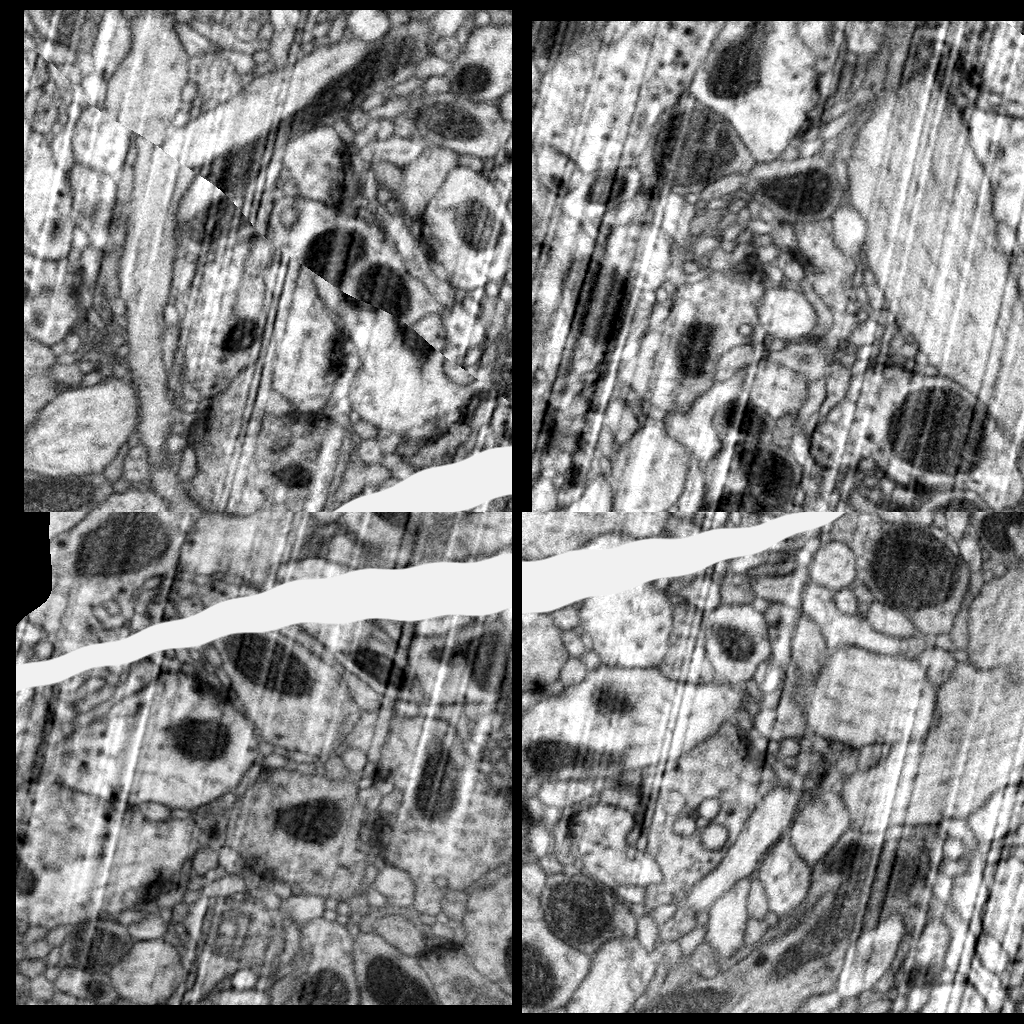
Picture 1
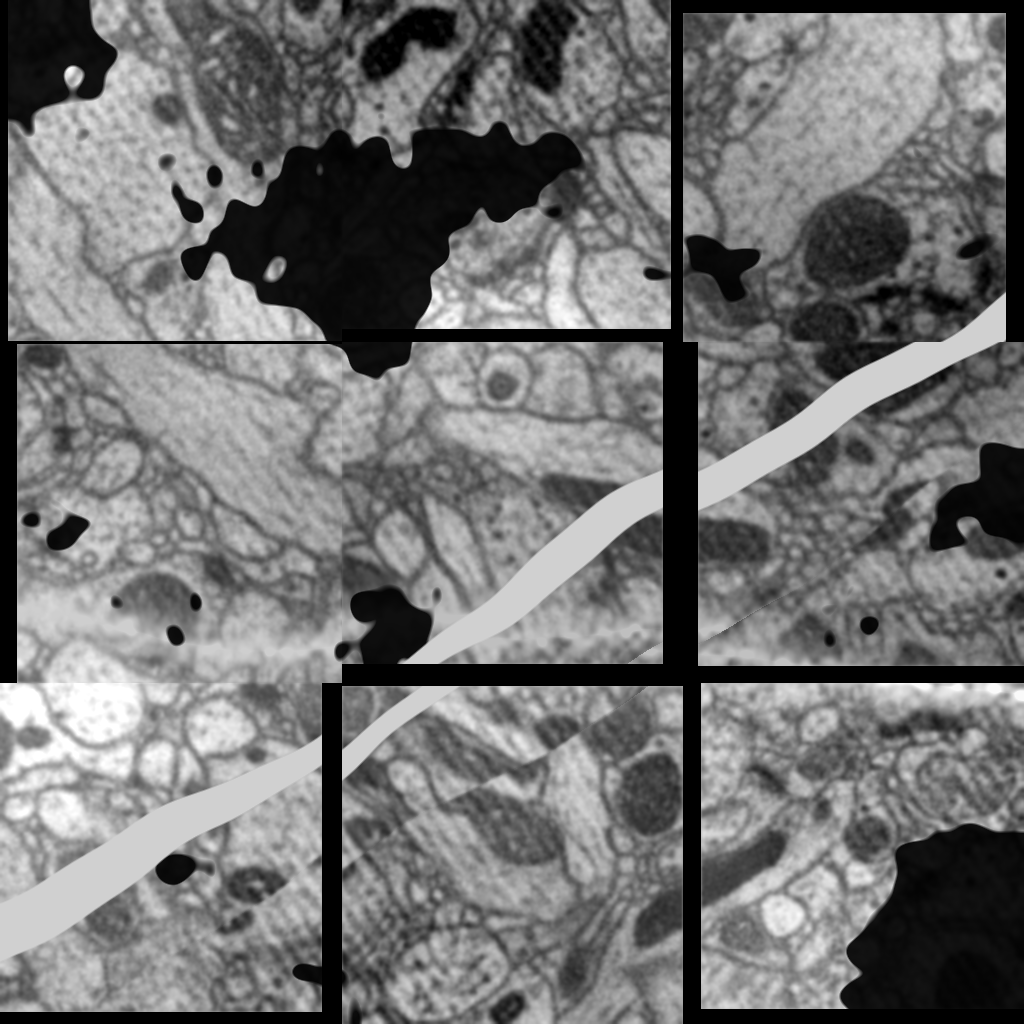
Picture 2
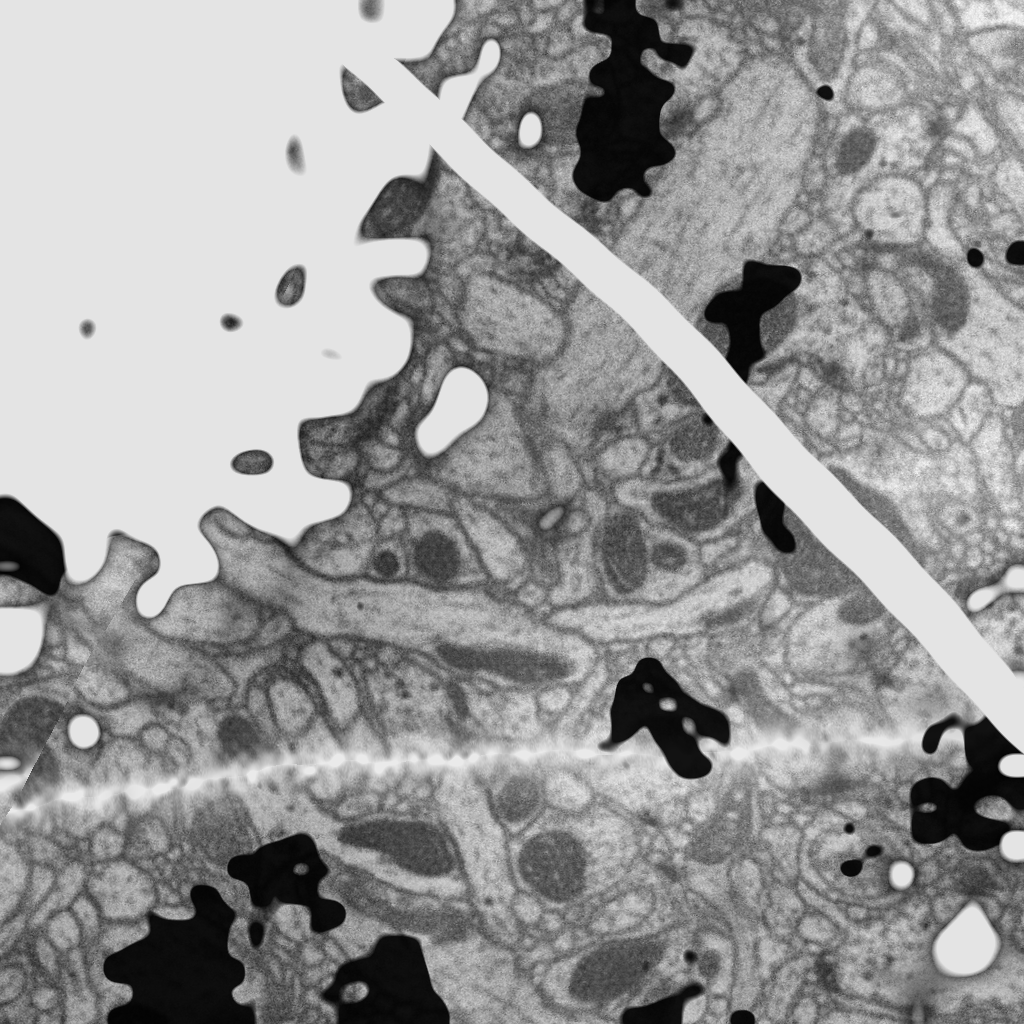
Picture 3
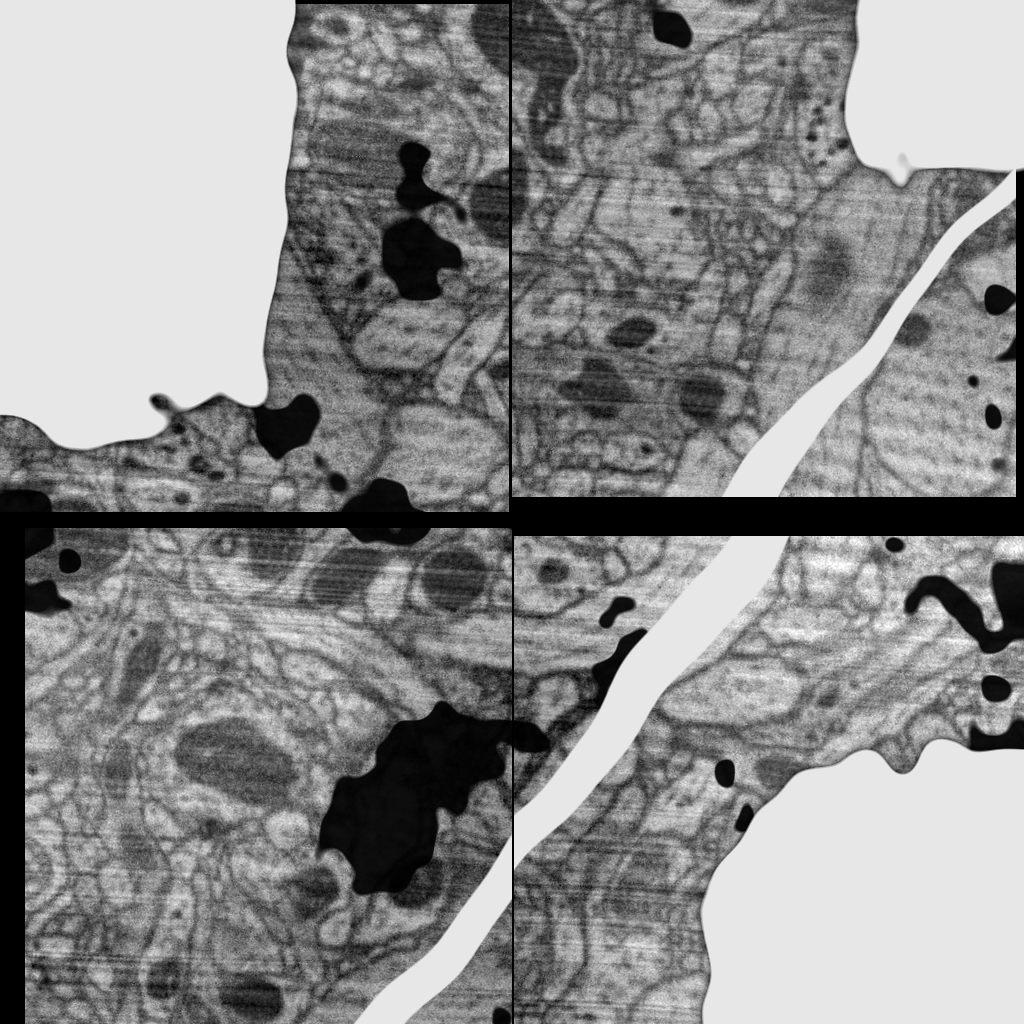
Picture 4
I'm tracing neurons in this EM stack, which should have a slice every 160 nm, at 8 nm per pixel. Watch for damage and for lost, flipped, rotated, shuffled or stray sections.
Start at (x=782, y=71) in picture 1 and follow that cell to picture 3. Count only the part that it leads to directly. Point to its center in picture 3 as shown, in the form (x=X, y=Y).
(x=1014, y=4)

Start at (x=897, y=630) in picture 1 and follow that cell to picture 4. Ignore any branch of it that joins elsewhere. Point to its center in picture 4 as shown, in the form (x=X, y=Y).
(x=640, y=549)

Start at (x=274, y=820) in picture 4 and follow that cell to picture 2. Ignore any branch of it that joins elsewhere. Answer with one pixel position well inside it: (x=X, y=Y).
(x=674, y=713)

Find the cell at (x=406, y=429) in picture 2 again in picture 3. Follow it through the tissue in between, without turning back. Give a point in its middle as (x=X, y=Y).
(x=279, y=627)

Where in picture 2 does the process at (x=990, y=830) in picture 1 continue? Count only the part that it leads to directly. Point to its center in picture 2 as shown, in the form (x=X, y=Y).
(x=241, y=536)

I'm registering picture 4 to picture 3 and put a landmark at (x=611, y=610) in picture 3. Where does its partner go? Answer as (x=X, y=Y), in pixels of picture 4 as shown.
(x=271, y=614)

